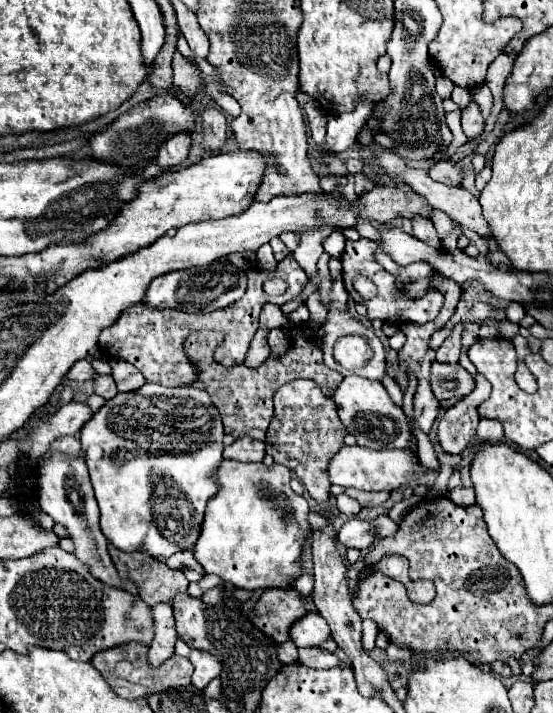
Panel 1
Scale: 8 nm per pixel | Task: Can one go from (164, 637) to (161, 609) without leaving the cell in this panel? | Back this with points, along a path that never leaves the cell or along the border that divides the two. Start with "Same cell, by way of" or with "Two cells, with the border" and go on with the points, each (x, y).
Same cell, by way of (163, 636)

